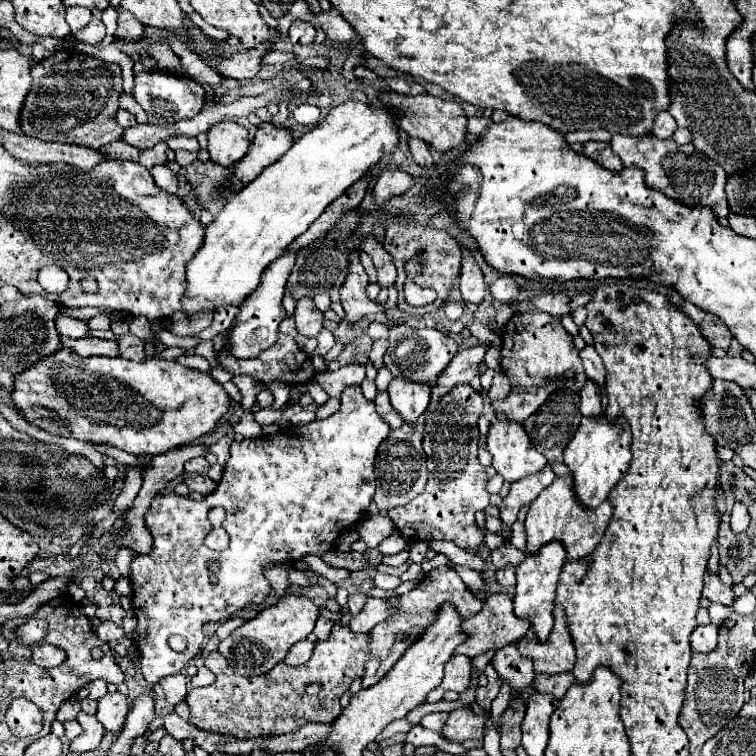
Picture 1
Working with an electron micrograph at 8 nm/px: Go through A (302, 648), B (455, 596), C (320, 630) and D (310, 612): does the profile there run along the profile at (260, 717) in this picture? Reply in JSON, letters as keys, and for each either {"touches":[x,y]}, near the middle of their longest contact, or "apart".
{"A":{"touches":[303,663]},"B":{"touches":[368,654]},"C":{"touches":[329,634]},"D":{"touches":[240,672]}}

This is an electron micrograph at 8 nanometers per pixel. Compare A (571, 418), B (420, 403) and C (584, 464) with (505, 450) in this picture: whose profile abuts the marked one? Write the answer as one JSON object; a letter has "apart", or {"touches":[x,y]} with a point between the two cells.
{"A":{"touches":[532,444]},"B":"apart","C":"apart"}

